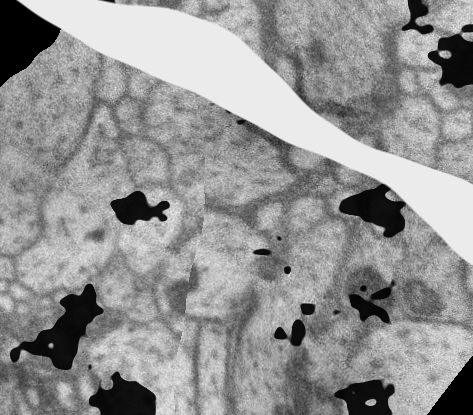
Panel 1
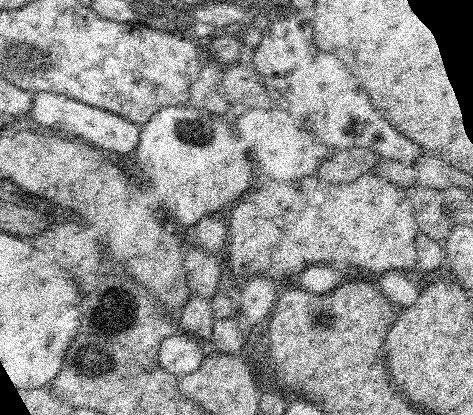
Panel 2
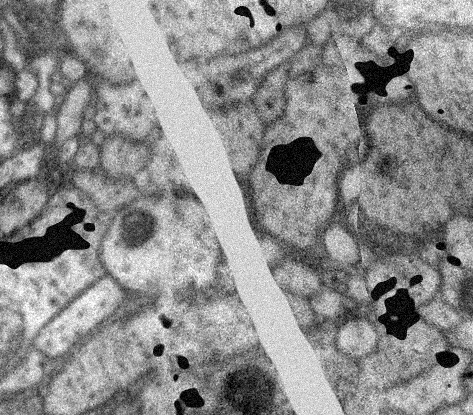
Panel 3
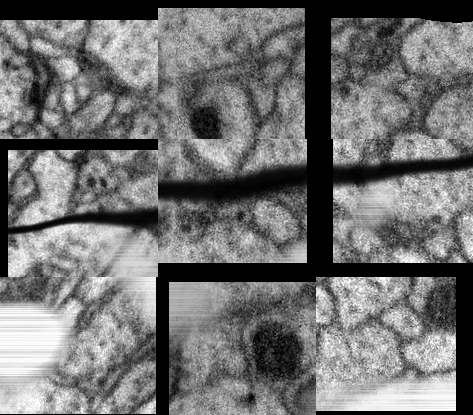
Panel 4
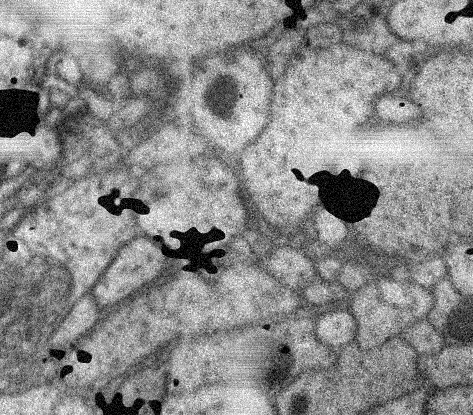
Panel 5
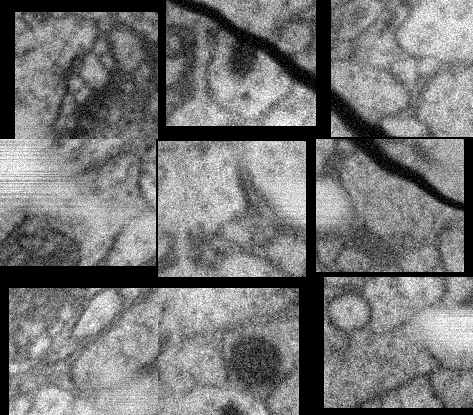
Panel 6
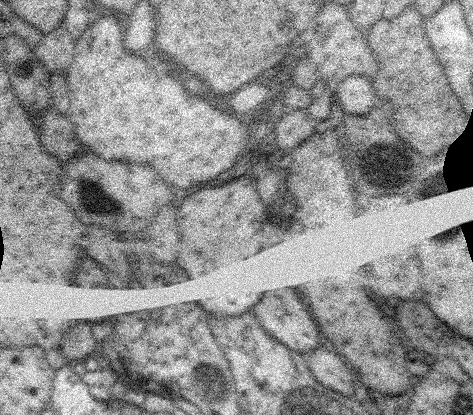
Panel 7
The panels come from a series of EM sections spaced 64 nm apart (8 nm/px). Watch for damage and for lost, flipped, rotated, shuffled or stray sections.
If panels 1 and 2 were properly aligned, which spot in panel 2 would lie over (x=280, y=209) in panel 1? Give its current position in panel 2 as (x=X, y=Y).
(x=210, y=244)

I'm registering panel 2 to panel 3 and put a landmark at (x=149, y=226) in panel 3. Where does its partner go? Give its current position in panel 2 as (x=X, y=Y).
(x=207, y=141)

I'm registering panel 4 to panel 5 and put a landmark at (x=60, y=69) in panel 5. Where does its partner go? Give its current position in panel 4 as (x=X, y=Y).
(x=61, y=102)

